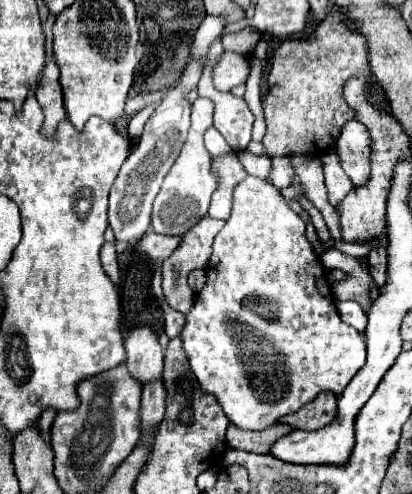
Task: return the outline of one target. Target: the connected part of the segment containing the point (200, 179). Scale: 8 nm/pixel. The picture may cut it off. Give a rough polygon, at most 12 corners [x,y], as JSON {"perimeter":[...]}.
{"perimeter":[[214,102],[191,105],[178,160],[154,200],[152,228],[182,236],[220,184],[204,132]]}

